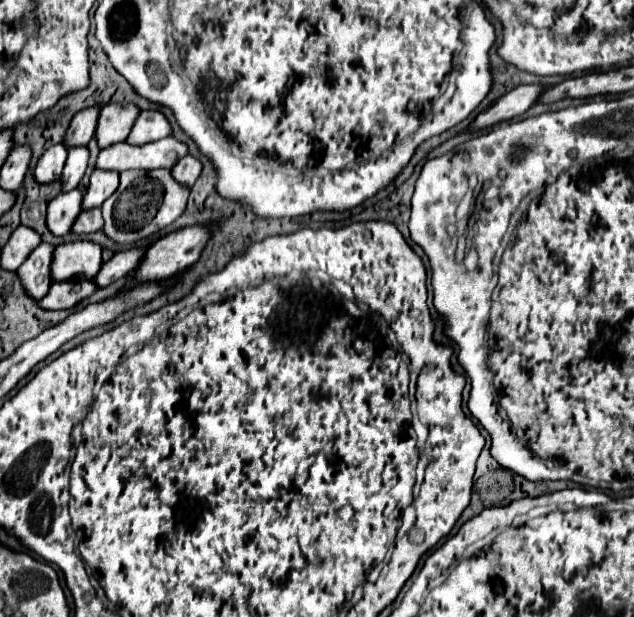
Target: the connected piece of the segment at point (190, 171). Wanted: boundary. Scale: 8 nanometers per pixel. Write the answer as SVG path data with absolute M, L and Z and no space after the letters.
M189 154L189 156L185 156L183 160L179 160L179 164L175 164L175 168L173 168L173 178L175 178L177 182L185 184L185 186L193 186L193 182L199 178L201 170L203 170L201 160Z

